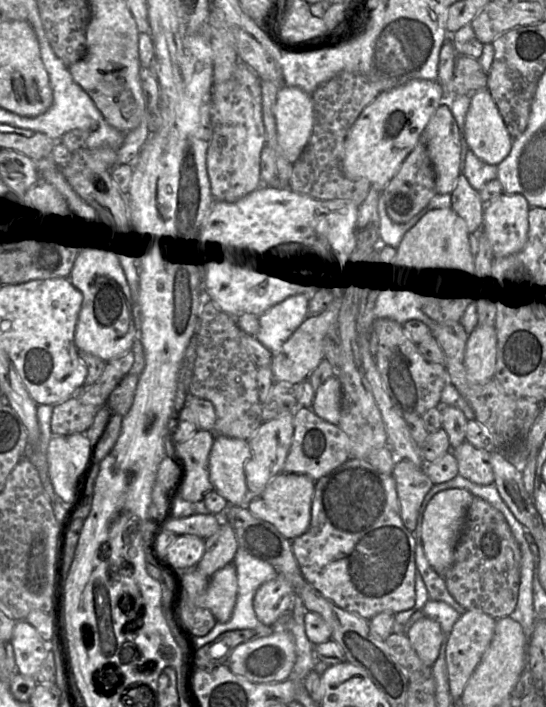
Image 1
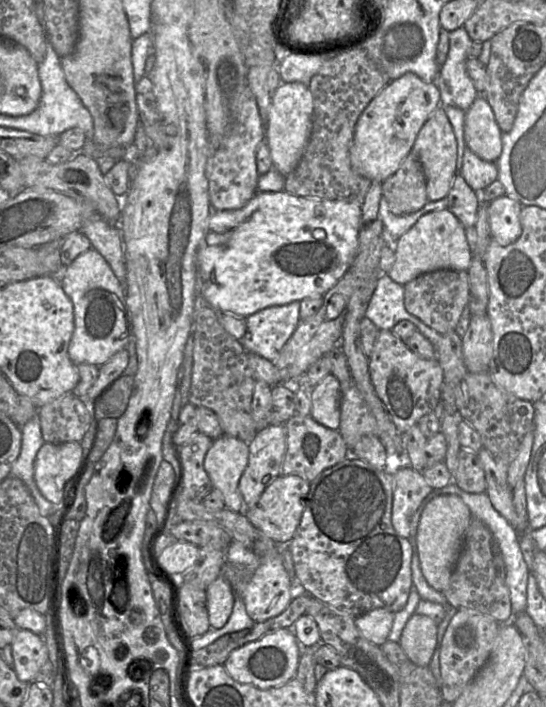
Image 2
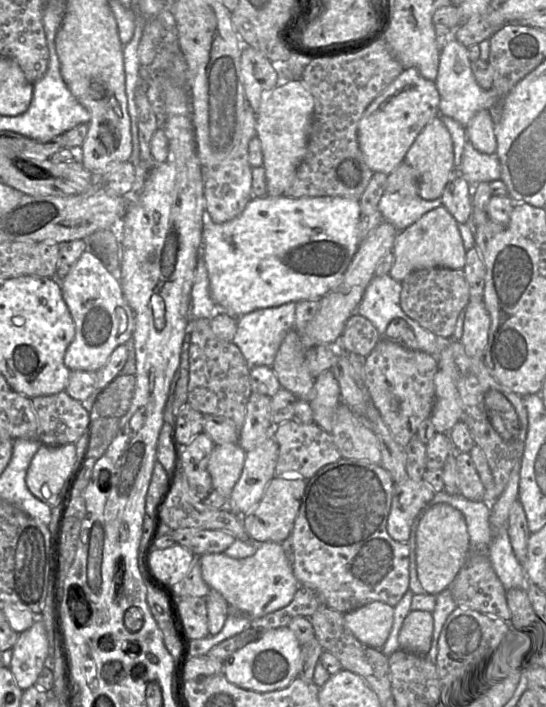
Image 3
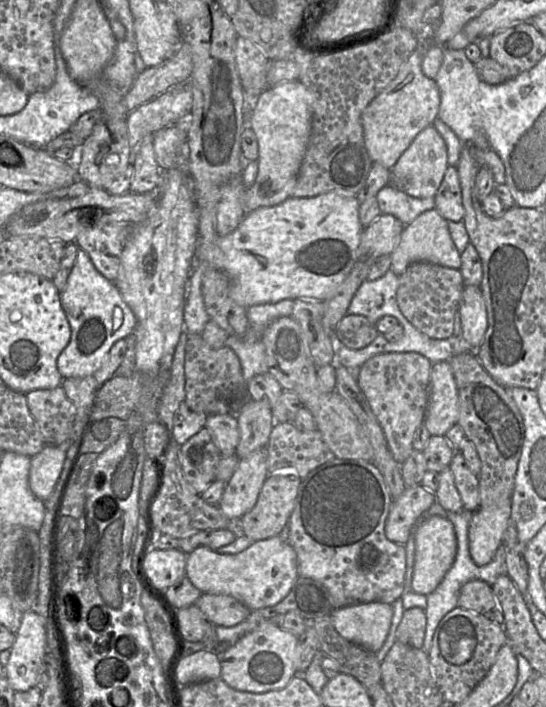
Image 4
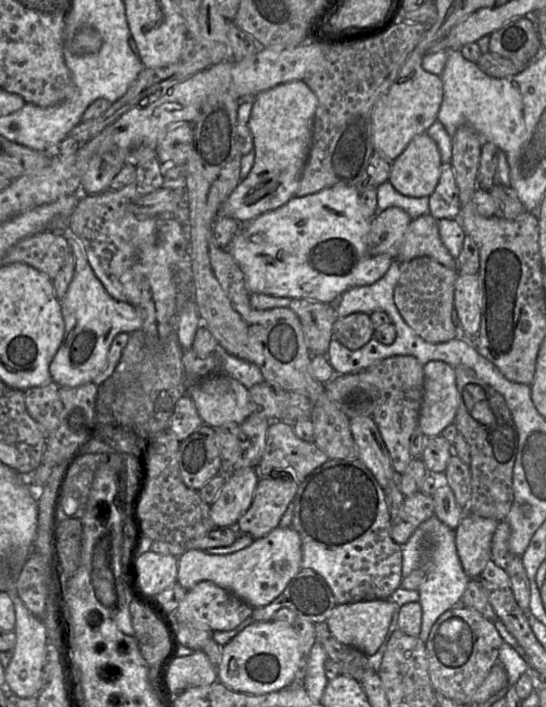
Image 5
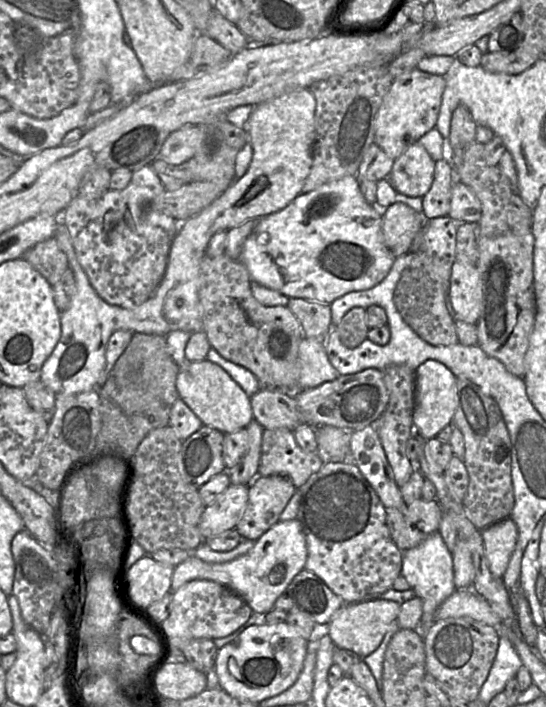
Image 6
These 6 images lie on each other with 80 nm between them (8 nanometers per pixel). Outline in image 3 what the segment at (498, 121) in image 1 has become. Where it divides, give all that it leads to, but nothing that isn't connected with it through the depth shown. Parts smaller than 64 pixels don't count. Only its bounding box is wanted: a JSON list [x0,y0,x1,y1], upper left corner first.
[466,111,497,154]

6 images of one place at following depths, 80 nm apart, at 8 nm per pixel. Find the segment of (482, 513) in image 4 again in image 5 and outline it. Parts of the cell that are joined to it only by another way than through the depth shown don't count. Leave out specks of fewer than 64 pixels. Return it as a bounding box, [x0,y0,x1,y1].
[455,514,499,579]

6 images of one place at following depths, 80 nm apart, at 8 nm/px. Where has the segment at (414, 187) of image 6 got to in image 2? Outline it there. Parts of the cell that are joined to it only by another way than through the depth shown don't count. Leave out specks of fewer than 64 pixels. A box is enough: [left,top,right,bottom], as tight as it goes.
[411,105,457,201]

